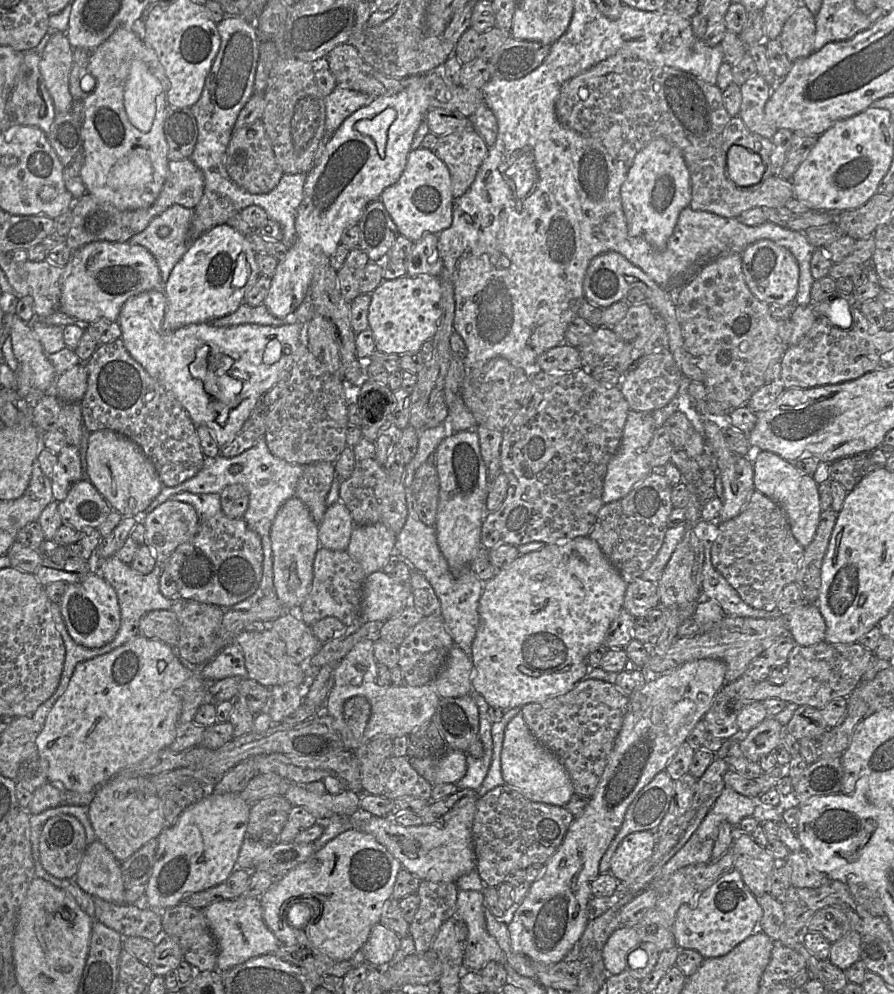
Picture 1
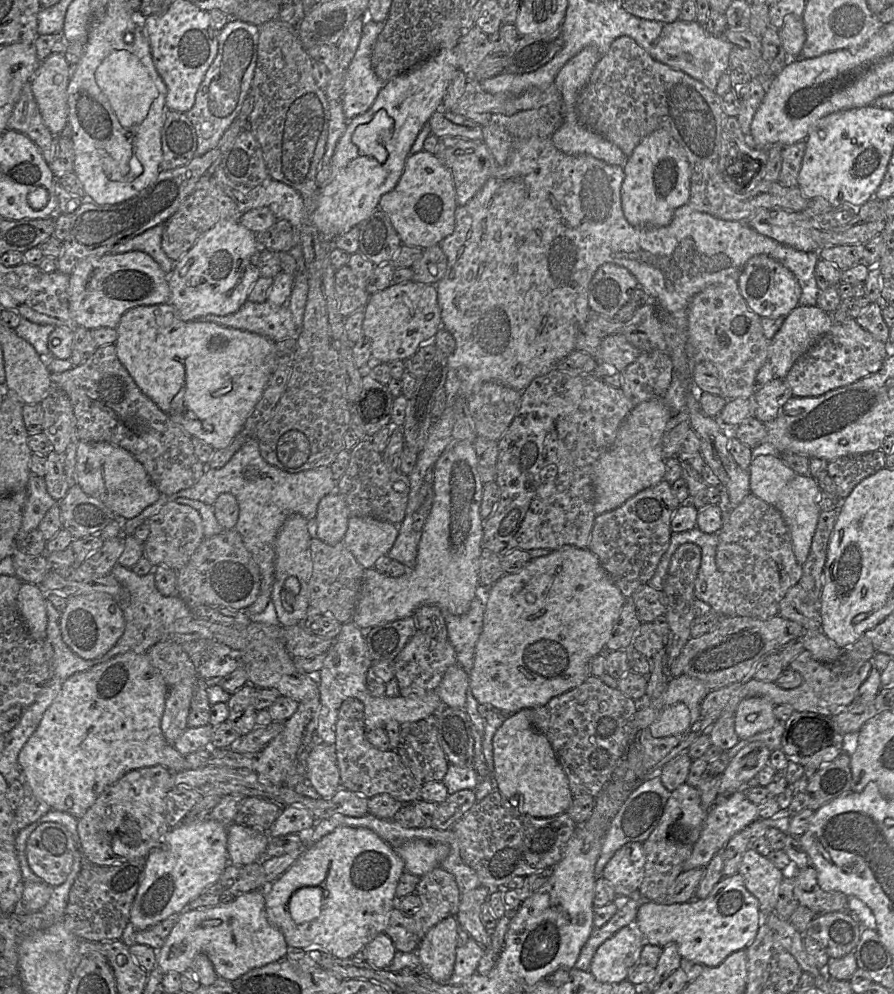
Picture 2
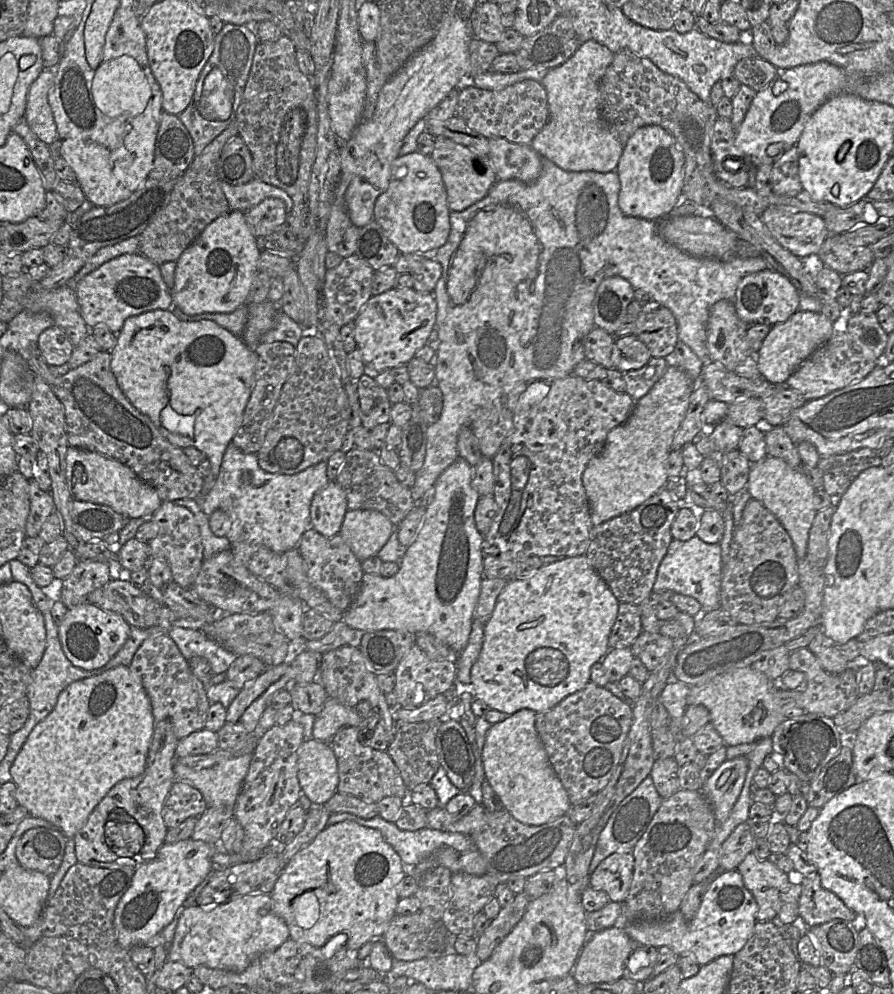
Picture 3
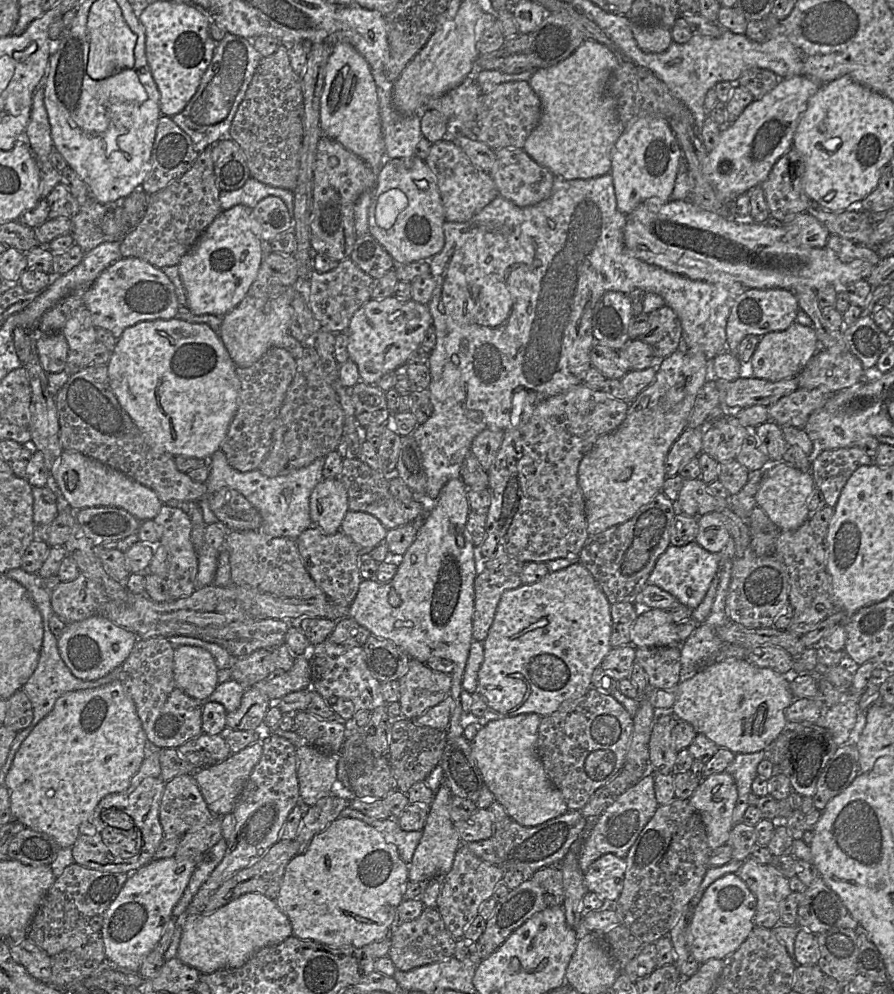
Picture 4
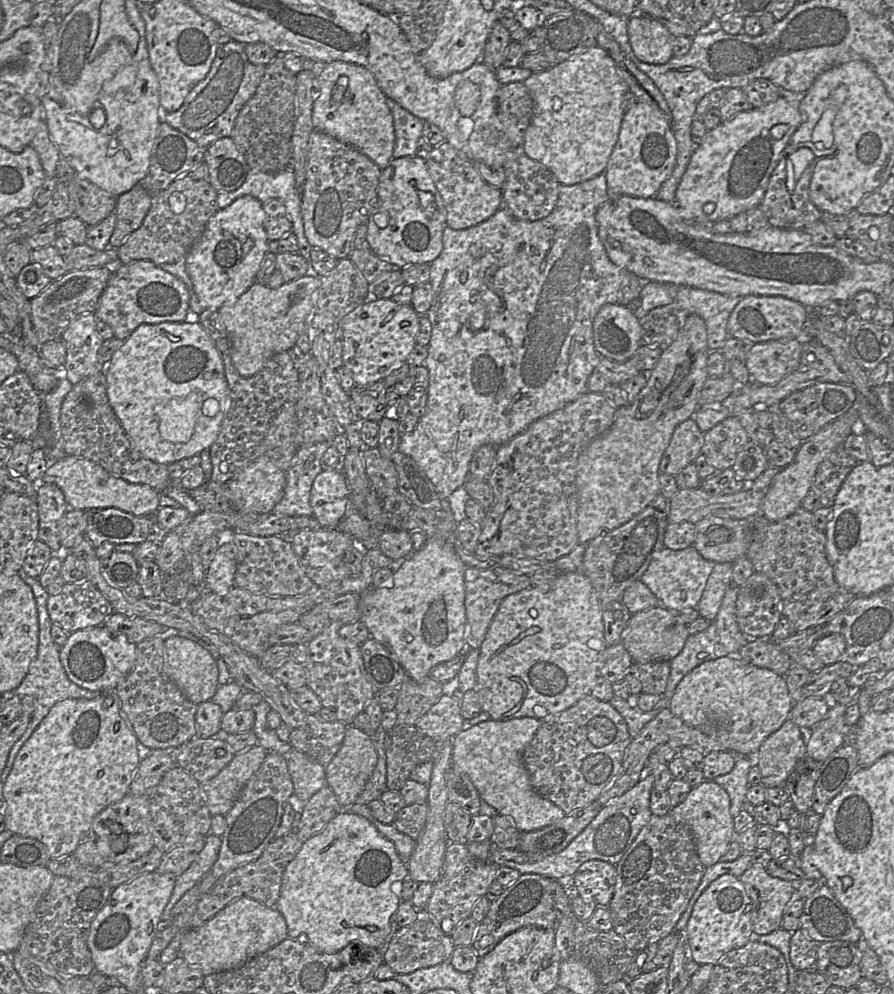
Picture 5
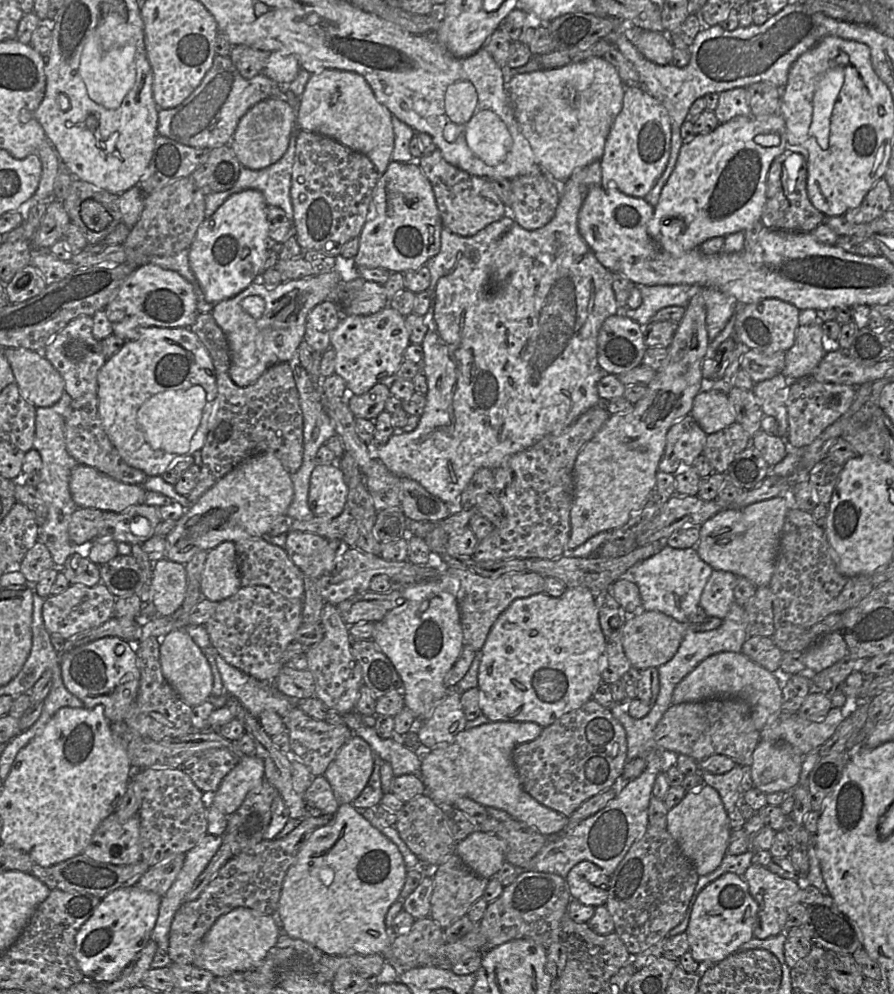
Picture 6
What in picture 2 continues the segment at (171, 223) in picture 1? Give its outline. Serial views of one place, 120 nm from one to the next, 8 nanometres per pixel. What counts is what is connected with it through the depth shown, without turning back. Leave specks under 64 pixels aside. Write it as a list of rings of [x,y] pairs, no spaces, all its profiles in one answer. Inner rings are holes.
[[[158,224],[124,243],[114,245],[109,253],[120,254],[134,250],[142,251],[158,263],[164,273],[170,274],[176,262],[170,259],[162,249],[163,230],[164,224]]]

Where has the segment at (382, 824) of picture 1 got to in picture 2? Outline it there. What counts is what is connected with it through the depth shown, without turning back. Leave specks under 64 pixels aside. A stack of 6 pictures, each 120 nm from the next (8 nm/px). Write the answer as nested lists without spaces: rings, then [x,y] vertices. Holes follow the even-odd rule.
[[[422,839],[408,841],[394,849],[404,861],[405,870],[418,877],[440,867],[441,862],[450,853],[447,844]]]

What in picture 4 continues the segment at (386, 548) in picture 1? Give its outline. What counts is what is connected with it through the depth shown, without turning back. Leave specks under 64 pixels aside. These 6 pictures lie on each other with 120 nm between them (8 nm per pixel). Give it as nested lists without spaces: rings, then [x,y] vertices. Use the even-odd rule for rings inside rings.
[[[347,511],[340,530],[361,550],[371,550],[384,542],[387,529],[373,515],[362,511]]]

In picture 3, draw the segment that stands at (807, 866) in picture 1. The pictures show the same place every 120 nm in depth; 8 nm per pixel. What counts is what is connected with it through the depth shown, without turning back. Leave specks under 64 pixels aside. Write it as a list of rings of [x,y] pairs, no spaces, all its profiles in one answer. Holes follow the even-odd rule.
[[[817,871],[803,877],[801,887],[798,912],[799,924],[803,927],[813,927],[836,918],[851,922],[855,919],[854,911],[837,895],[821,886]]]

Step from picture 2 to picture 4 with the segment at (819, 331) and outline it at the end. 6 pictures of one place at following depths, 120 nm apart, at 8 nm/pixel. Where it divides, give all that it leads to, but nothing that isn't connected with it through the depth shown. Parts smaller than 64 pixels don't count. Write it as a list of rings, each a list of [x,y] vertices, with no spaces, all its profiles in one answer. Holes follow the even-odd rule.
[[[795,321],[783,331],[770,332],[760,338],[750,361],[753,375],[770,382],[798,377],[819,349],[822,348],[814,328]]]

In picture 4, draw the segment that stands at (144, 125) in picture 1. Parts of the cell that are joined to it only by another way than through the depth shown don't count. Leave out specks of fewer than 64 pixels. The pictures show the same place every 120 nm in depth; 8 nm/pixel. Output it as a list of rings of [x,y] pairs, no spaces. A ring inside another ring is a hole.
[[[121,69],[113,75],[97,80],[97,100],[103,106],[123,102],[142,103],[148,99],[146,89],[132,69]]]

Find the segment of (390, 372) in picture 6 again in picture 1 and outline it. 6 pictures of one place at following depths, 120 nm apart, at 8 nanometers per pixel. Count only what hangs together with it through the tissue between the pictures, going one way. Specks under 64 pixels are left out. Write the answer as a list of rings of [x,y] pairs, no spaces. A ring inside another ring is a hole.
[[[406,274],[396,279],[384,279],[371,293],[368,312],[376,351],[397,355],[418,353],[426,341],[433,339],[441,315],[442,290],[439,277]]]

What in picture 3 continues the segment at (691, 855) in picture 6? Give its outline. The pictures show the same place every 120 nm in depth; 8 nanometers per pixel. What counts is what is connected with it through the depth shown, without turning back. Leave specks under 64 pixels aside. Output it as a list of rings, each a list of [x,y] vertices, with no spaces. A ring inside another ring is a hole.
[[[744,756],[725,760],[702,785],[701,792],[713,808],[716,827],[728,818],[743,788],[748,767]]]

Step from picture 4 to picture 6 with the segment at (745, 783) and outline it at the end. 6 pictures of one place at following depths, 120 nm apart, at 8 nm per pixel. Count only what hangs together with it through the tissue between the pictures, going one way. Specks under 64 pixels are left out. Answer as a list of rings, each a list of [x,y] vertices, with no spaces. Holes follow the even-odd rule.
[[[736,764],[732,770],[721,775],[711,774],[699,769],[698,774],[701,775],[706,785],[718,791],[727,813],[732,812],[738,807],[738,801],[742,799],[745,793],[741,788],[742,766]]]

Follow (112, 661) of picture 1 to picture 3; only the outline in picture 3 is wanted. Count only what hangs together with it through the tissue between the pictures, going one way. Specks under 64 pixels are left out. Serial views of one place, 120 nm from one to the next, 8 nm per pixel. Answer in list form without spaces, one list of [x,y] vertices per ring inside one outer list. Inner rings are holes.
[[[118,666],[100,675],[78,680],[66,687],[58,696],[53,711],[39,722],[28,735],[10,768],[11,781],[16,785],[15,798],[19,806],[24,807],[29,816],[43,818],[58,828],[68,839],[84,826],[90,813],[118,782],[139,776],[145,769],[148,751],[154,733],[154,718],[150,699],[137,675],[133,675],[127,666]],[[252,754],[220,762],[210,768],[192,769],[175,763],[176,779],[187,782],[203,795],[208,807],[234,807],[248,772]]]

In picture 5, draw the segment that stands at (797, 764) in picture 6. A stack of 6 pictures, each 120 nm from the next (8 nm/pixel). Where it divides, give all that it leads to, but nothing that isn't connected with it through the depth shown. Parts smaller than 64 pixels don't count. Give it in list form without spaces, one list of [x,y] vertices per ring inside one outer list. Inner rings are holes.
[[[788,718],[763,741],[757,751],[757,765],[763,786],[785,785],[796,763],[806,755],[809,730],[800,728]]]

